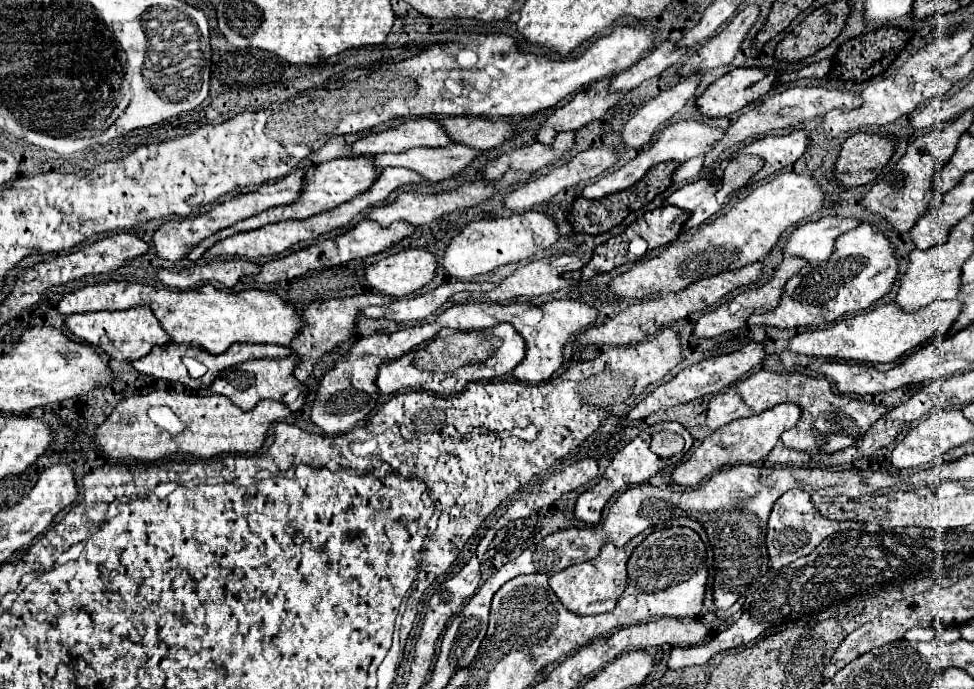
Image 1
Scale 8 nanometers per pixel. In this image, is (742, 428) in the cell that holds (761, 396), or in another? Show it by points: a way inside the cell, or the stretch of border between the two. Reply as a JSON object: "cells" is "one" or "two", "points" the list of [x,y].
{"cells":"two","points":[[710,432],[717,431],[717,429],[720,429],[721,427],[723,427],[723,425],[727,425],[727,423],[736,421],[737,419],[742,419]]}

